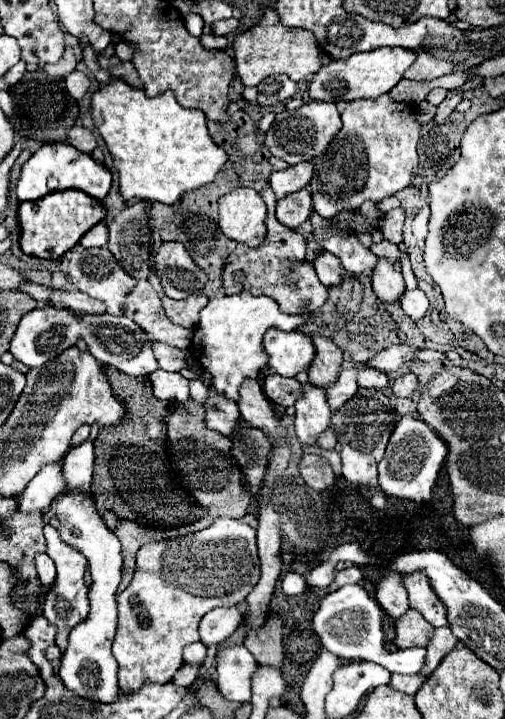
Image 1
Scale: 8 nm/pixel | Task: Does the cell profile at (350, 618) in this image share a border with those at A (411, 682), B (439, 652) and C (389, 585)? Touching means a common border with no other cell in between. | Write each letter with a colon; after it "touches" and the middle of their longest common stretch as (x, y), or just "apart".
A: touches (405, 674)
B: touches (424, 660)
C: touches (378, 602)

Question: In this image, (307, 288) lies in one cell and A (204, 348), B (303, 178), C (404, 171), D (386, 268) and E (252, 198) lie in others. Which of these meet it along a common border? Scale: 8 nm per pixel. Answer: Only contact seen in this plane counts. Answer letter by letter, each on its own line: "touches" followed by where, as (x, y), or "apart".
A: touches (270, 298)
B: touches (273, 191)
C: apart
D: apart
E: touches (265, 226)

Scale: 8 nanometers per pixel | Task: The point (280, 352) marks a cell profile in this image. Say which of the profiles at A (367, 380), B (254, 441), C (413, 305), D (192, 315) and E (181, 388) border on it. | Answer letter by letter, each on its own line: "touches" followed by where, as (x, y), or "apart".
A: apart
B: apart
C: apart
D: apart
E: apart

